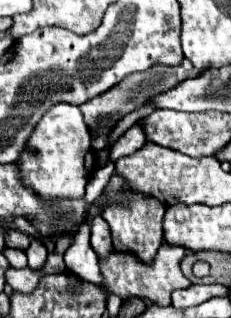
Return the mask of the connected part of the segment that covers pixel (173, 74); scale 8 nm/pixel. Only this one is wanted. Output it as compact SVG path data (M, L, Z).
M184 58L184 62L180 66L152 66L148 70L144 70L144 74L132 74L128 78L124 78L124 82L118 82L118 86L112 86L112 90L106 90L104 94L84 102L80 106L82 114L84 114L84 122L90 130L90 138L96 138L96 130L98 130L98 118L104 116L126 116L128 112L146 106L154 96L168 92L170 88L174 88L176 84L180 84L186 78L196 78L196 70L192 70L192 64Z

